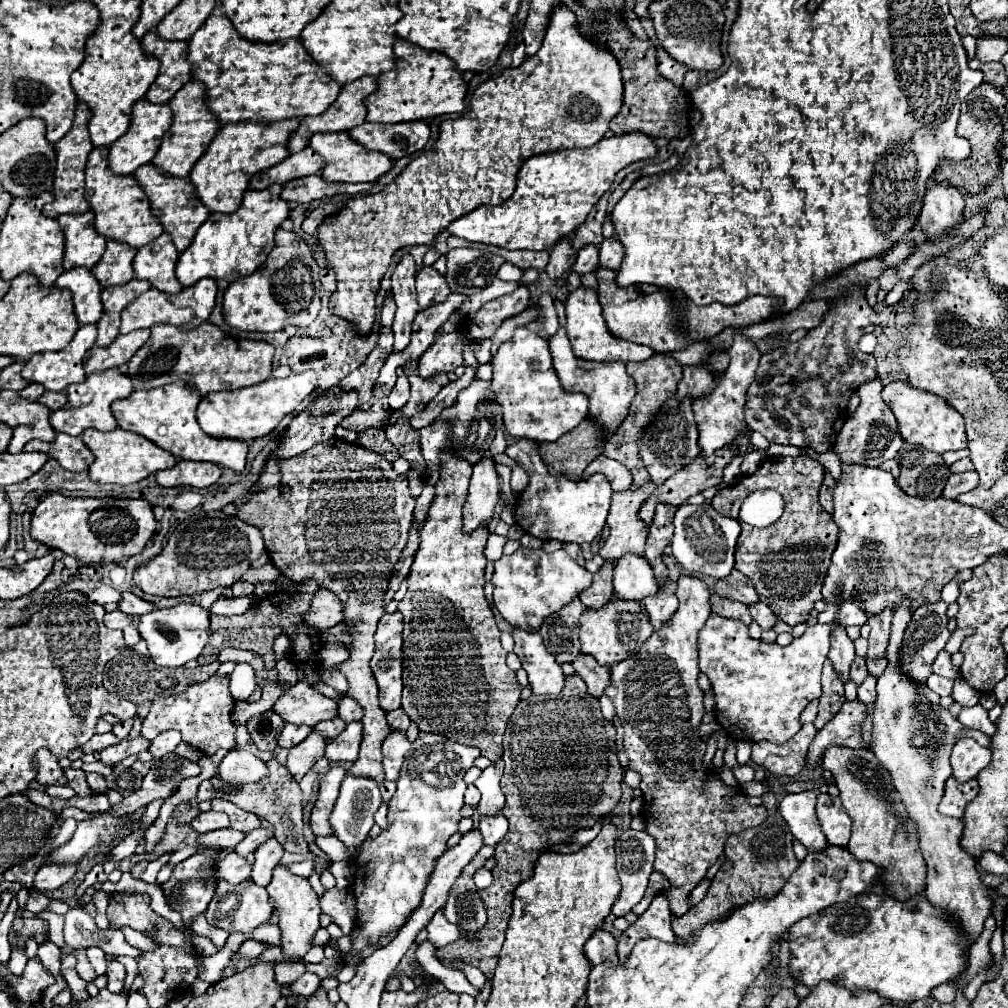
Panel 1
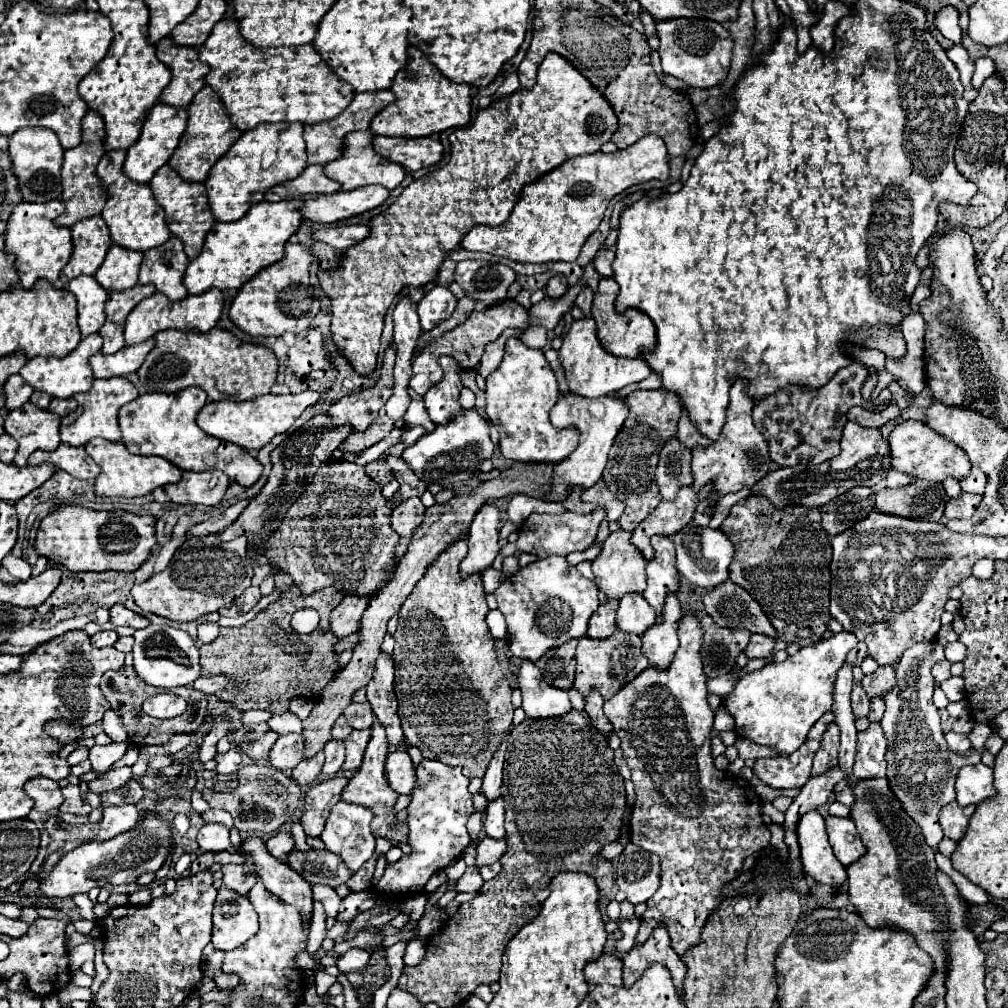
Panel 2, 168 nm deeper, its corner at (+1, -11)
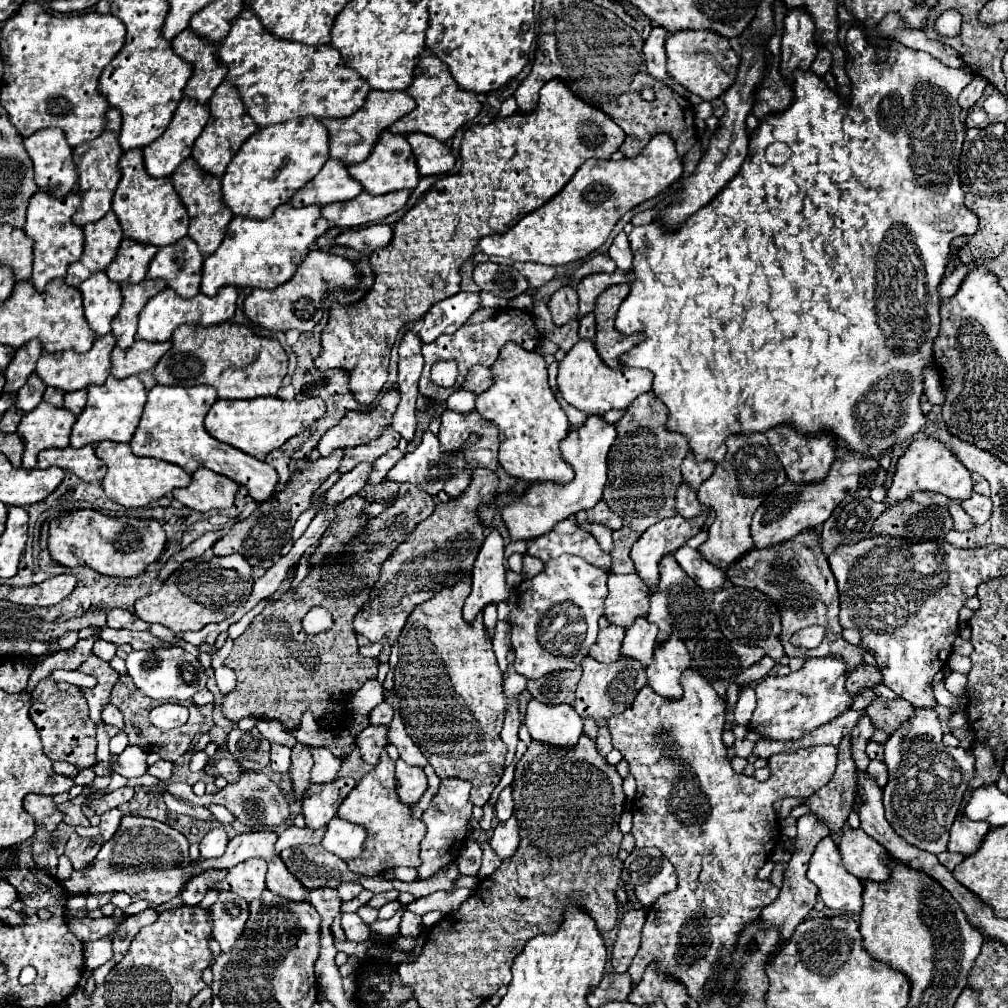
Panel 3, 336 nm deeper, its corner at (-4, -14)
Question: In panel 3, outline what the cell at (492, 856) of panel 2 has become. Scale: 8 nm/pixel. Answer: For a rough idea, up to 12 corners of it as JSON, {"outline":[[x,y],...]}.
{"outline":[[516,814],[494,828],[490,846],[504,860],[520,842]]}

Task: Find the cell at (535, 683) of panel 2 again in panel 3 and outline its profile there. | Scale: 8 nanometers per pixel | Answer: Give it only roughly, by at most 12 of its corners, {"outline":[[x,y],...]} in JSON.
{"outline":[[546,706],[526,710],[532,740],[574,748],[582,718],[572,706]]}

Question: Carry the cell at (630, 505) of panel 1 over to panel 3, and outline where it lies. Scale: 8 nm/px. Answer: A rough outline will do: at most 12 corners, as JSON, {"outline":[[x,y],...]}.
{"outline":[[610,574],[604,618],[626,630],[650,596],[636,574]]}

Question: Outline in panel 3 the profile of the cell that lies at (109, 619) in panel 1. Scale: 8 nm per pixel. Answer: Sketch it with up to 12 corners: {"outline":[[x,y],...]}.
{"outline":[[104,640],[94,642],[92,650],[102,660],[116,656],[116,646]]}

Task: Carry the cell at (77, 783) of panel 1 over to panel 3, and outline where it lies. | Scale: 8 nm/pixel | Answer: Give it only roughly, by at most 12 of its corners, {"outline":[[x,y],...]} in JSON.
{"outline":[[76,796],[58,806],[70,826],[90,826],[80,810],[84,798]]}

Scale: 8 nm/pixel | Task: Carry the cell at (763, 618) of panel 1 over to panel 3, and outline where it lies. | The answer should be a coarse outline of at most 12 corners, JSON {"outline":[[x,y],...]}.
{"outline":[[770,656],[736,678],[736,684],[748,686],[768,676],[776,662]]}

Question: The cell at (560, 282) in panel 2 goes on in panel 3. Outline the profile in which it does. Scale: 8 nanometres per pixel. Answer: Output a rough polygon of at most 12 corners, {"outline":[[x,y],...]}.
{"outline":[[560,288],[548,302],[556,326],[578,318],[578,294]]}

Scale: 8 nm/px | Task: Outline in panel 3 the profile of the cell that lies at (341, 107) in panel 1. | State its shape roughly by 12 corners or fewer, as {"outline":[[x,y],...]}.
{"outline":[[372,90],[362,110],[324,118],[330,156],[370,156],[380,134],[410,114],[406,92]]}

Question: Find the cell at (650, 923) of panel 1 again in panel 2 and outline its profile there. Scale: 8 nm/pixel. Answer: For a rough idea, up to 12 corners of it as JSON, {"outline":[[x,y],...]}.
{"outline":[[663,925],[623,955],[623,985],[631,987],[649,963],[669,967],[683,993],[685,963]]}

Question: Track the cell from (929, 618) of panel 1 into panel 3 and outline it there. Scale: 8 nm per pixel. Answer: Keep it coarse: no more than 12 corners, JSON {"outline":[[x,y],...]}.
{"outline":[[934,710],[888,738],[886,820],[940,854],[974,774]]}

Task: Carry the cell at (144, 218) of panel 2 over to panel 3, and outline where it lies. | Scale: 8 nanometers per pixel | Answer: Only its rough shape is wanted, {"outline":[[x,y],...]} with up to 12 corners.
{"outline":[[124,152],[112,210],[124,236],[158,248],[188,234],[170,178]]}

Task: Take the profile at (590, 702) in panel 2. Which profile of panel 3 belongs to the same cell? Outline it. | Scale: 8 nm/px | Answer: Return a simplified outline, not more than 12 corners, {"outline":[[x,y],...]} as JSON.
{"outline":[[608,726],[598,730],[596,746],[602,756],[612,750]]}

